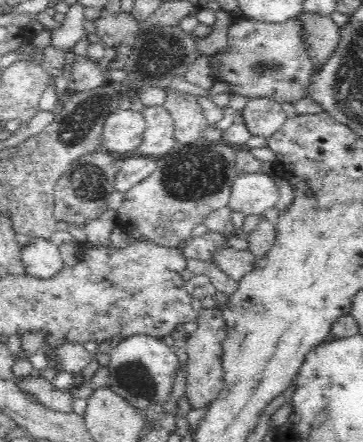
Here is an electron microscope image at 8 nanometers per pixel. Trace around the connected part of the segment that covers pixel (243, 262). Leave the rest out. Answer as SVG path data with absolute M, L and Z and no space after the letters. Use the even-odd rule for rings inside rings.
M229 246L218 249L213 256L214 264L237 282L252 271L257 260L250 249L238 251Z

